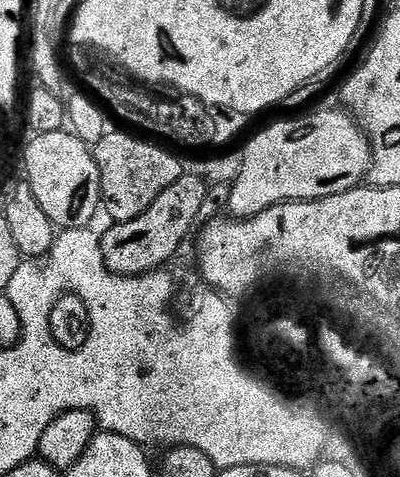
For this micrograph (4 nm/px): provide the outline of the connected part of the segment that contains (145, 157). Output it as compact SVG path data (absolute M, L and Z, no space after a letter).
M108 132L104 136L104 140L100 140L92 149L100 172L104 214L110 217L111 223L127 222L140 216L140 212L147 210L152 204L152 200L156 200L156 196L160 196L160 192L164 192L164 188L168 188L168 184L175 182L184 173L184 167L168 151L161 150L160 147L153 146L152 143L145 142L142 138L133 138L130 134Z

